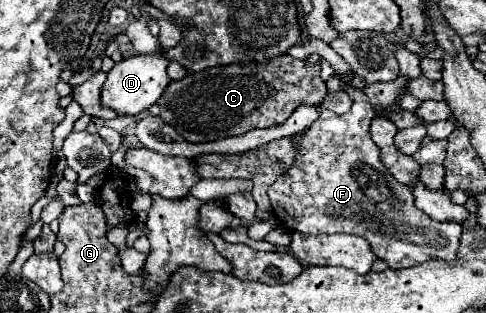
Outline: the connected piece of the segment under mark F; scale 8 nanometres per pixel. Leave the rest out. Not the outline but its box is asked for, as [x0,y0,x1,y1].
[267,86,461,268]

